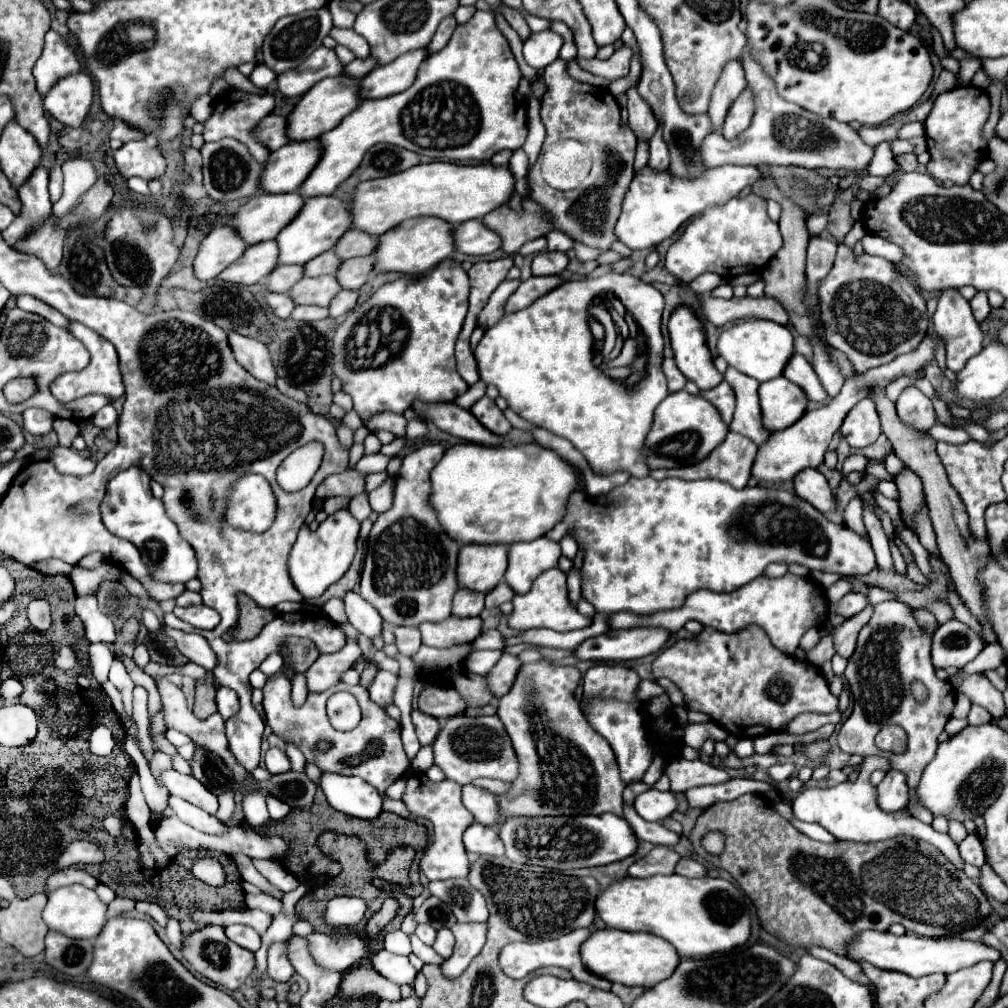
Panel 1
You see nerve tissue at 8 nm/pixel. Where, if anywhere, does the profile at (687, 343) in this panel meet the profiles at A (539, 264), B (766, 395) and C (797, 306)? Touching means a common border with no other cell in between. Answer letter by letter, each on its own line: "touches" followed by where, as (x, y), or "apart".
A: apart
B: apart
C: apart

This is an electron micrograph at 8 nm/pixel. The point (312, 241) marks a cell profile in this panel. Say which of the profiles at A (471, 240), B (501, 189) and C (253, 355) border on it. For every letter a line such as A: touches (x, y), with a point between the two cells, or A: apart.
A: apart
B: touches (350, 215)
C: apart

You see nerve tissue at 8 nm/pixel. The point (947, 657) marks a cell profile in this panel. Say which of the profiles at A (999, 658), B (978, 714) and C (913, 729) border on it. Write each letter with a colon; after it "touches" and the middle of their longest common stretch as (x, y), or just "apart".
A: touches (973, 659)
B: apart
C: touches (930, 654)

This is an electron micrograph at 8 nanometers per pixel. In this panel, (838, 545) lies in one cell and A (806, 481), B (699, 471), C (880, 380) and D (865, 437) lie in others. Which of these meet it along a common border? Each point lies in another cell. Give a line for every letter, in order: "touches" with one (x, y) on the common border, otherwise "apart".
A: touches (808, 503)
B: touches (698, 479)
C: touches (767, 484)
D: apart

